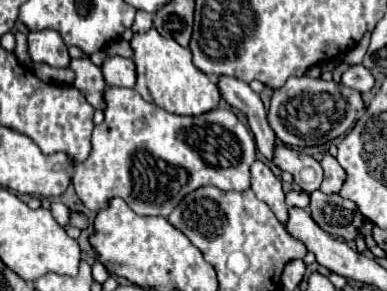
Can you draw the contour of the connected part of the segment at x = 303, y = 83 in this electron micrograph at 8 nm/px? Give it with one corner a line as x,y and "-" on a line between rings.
302,75
290,77
274,91
268,109
268,125
286,147
316,147
344,135
354,125
360,111
364,111
364,101
358,91
342,83
336,85
334,81

